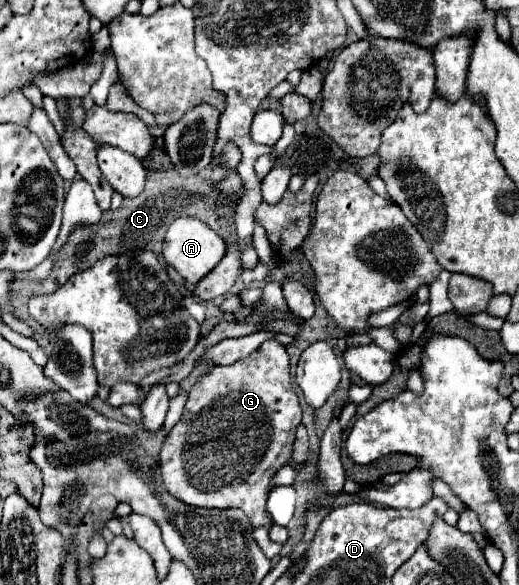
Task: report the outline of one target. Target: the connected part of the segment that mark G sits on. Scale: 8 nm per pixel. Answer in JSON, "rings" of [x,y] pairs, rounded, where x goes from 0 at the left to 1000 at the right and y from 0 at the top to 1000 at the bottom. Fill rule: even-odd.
{"rings":[[[509,583],[474,614],[447,624],[412,624],[401,638],[385,641],[370,662],[347,720],[316,747],[308,768],[308,798],[316,832],[339,853],[374,867],[466,870],[489,904],[524,901],[524,880],[513,870],[520,826],[532,805],[563,785],[570,730],[582,720],[582,696],[574,675],[559,658],[559,617],[543,586]]]}

